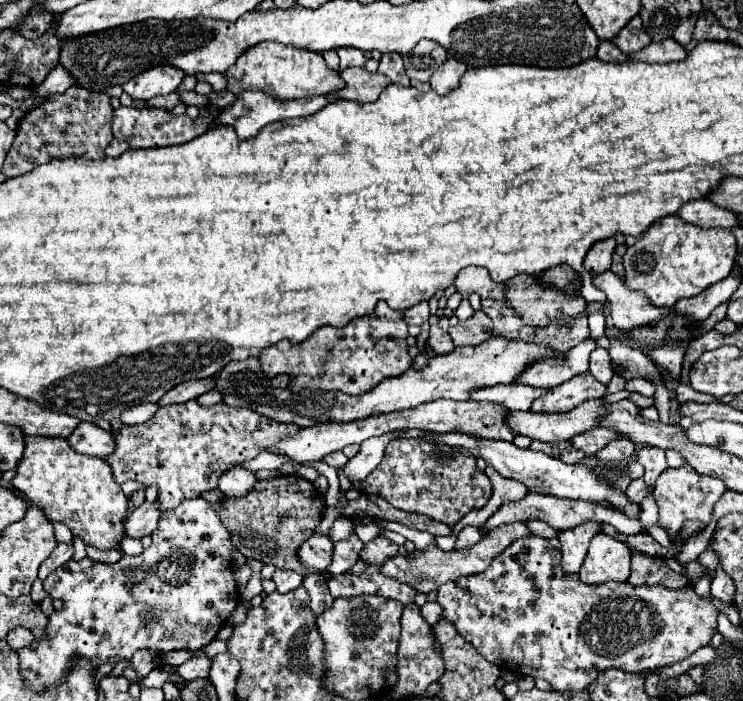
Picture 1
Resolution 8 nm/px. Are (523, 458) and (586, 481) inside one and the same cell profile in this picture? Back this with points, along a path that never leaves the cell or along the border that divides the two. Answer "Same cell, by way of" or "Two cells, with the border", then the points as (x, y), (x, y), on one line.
Same cell, by way of (553, 469)

